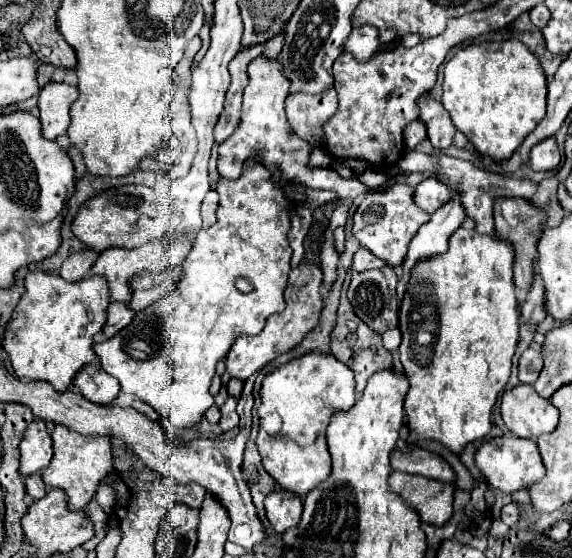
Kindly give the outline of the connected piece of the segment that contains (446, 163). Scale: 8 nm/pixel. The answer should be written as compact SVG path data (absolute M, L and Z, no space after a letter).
M446 154L438 156L438 172L436 172L436 176L460 196L460 202L462 202L462 206L466 210L466 216L476 222L476 232L488 234L488 236L496 236L494 218L492 218L492 204L494 204L496 198L502 198L502 196L504 198L512 198L512 196L530 198L536 192L536 184L532 184L530 180L518 180L518 178L508 178L508 176L494 174L494 172L486 172L486 170L476 168L472 162L450 158Z

